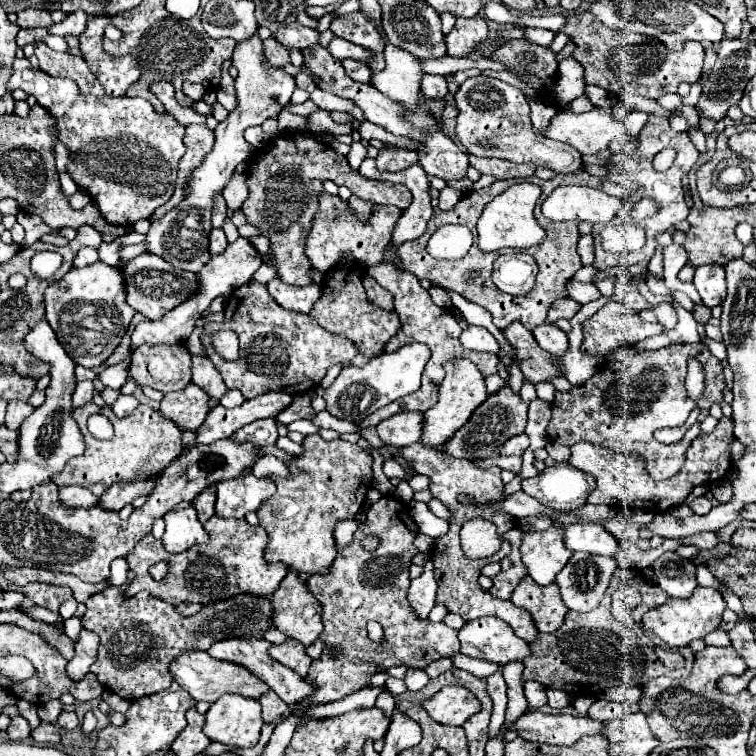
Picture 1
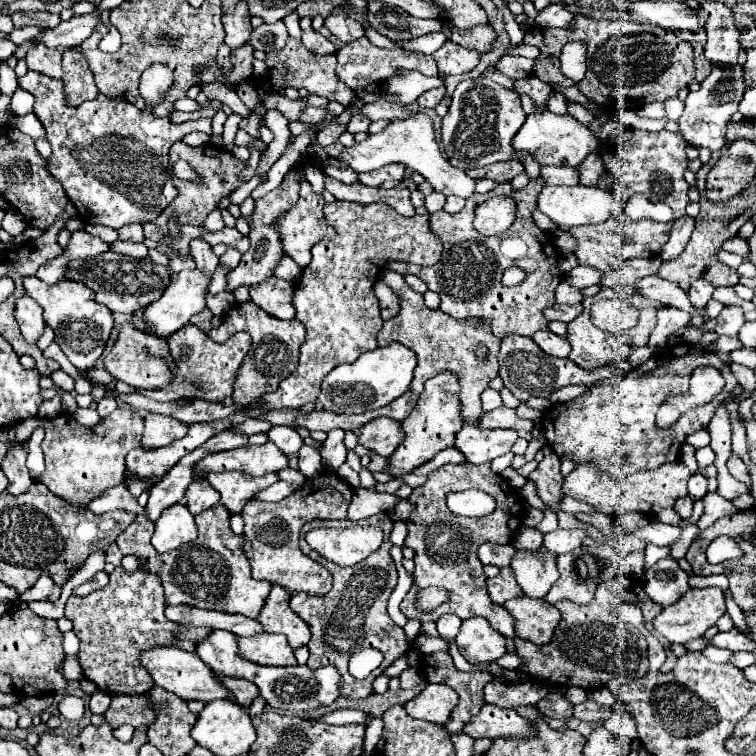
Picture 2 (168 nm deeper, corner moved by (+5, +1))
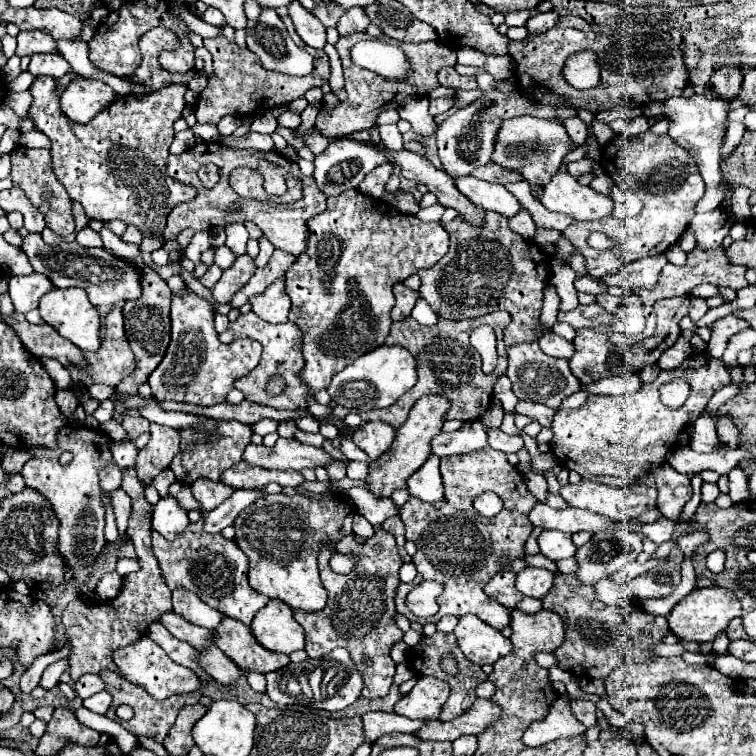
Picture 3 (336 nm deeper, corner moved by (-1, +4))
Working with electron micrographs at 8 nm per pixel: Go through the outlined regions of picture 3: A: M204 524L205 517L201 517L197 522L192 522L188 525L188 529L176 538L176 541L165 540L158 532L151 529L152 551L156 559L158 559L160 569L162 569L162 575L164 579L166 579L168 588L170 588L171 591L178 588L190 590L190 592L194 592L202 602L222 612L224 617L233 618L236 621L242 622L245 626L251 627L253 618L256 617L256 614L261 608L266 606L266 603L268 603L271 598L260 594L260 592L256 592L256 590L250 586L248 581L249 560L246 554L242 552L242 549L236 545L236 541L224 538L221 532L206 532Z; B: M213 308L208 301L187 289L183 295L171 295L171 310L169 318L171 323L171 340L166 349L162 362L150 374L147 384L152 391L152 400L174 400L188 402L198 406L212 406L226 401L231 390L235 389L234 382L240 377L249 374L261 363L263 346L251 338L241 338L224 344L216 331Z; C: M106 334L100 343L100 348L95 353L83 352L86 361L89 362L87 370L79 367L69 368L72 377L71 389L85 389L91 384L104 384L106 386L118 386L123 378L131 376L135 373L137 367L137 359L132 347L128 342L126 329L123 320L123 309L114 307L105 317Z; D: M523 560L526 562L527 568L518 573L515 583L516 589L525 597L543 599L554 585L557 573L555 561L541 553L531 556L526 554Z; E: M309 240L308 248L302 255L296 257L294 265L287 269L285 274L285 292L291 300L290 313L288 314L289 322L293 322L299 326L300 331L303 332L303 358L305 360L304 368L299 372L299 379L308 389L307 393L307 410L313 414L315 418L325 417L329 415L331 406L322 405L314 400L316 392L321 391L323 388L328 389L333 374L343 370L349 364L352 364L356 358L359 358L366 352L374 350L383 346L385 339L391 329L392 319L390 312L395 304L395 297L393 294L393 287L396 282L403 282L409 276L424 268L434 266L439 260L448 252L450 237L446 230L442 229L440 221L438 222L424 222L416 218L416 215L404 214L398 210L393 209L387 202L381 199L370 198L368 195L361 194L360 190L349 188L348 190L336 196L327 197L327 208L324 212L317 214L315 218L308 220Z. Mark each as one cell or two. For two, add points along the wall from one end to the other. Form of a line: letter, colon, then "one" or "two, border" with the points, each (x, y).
A: one
B: one
C: one
D: two, border (527, 567), (543, 566), (555, 573)
E: one

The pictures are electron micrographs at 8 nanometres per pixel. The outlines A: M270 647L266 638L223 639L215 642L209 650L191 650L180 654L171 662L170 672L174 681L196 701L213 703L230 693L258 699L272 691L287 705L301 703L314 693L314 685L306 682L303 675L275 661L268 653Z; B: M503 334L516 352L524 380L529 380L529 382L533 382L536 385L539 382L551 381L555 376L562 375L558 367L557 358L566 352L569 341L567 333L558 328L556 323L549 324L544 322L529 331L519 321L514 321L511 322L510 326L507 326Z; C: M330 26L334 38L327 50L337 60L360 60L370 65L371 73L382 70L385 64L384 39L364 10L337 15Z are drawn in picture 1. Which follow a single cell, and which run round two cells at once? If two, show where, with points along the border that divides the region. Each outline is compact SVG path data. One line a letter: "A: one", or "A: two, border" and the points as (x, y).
A: two, border (205, 651), (217, 659), (234, 661), (243, 665), (264, 681), (271, 690)
B: two, border (532, 331), (534, 340), (557, 357)
C: two, border (334, 36), (336, 35), (352, 43), (367, 47), (373, 57), (371, 64)

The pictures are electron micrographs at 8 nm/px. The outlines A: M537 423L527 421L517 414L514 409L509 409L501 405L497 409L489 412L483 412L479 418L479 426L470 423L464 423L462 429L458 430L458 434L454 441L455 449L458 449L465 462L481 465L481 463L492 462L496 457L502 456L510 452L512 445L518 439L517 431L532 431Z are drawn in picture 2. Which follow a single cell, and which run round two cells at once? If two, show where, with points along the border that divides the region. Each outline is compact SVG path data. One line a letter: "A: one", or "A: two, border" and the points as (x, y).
A: two, border (479, 427), (512, 429), (515, 432)

